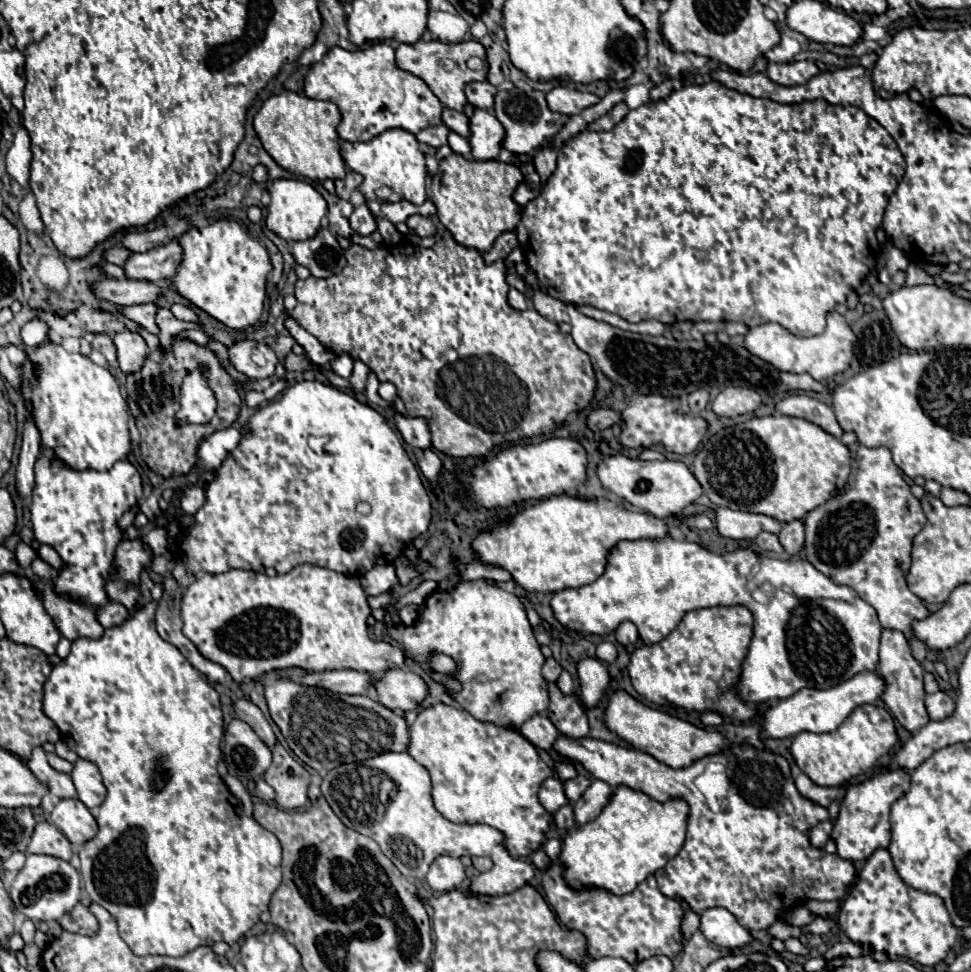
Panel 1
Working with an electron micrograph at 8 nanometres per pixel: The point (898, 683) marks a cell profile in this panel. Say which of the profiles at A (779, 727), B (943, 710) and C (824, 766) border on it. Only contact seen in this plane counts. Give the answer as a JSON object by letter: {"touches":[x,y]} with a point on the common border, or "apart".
{"A":{"touches":[884,680]},"B":{"touches":[925,707]},"C":{"touches":[889,712]}}

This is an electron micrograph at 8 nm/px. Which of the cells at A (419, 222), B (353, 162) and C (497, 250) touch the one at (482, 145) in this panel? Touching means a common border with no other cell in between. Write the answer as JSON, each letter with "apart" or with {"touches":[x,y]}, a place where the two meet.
{"A":"apart","B":"apart","C":"apart"}

